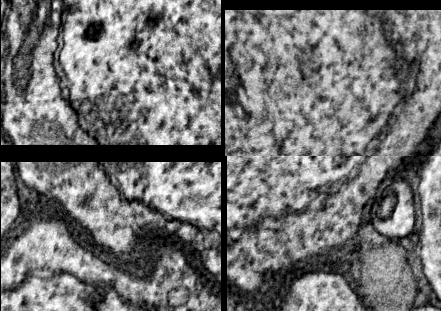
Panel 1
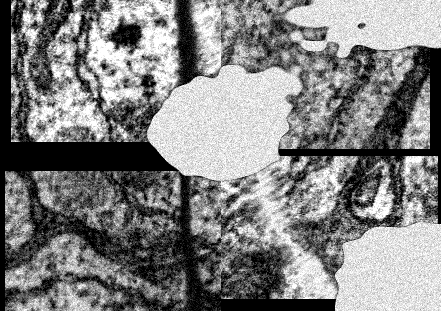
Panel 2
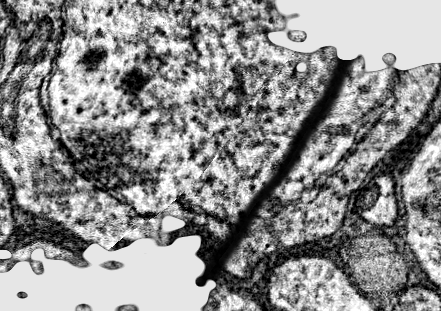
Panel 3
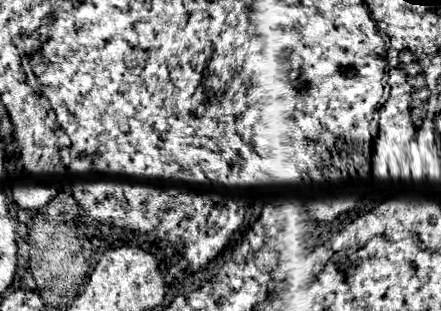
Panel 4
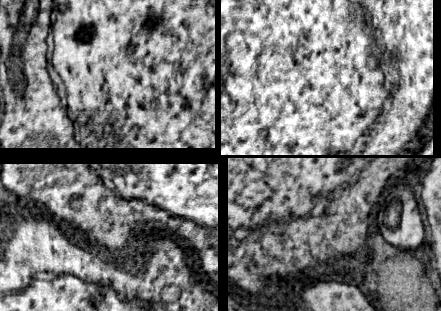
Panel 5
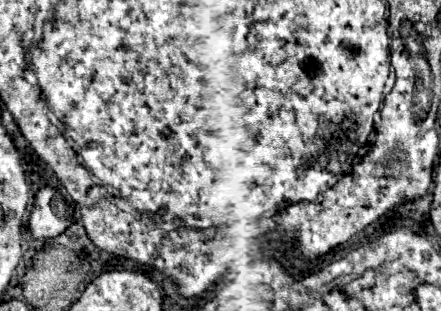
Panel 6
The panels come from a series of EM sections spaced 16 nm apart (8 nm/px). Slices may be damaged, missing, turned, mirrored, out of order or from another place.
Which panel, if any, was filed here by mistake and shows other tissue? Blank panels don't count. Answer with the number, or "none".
none

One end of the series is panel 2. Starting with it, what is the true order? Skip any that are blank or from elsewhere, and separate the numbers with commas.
2, 5, 1, 4, 3, 6

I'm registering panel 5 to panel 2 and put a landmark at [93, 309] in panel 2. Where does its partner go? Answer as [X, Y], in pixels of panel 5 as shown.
[69, 304]

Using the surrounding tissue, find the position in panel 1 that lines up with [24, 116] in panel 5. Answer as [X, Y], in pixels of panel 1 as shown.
[25, 106]

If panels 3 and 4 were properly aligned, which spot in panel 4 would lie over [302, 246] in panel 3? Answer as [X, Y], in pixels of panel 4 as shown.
[130, 234]

